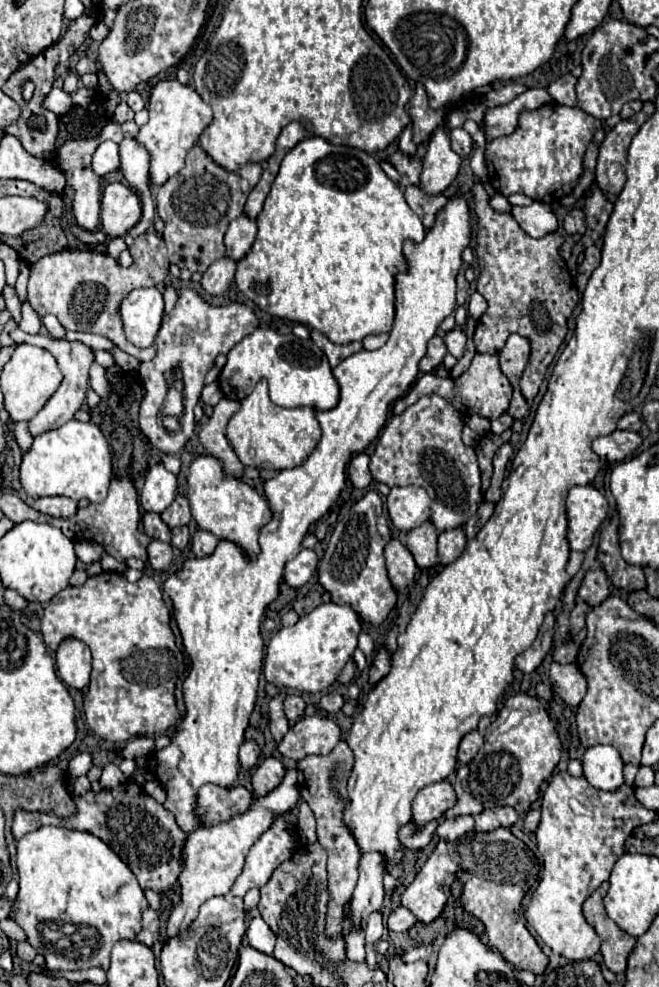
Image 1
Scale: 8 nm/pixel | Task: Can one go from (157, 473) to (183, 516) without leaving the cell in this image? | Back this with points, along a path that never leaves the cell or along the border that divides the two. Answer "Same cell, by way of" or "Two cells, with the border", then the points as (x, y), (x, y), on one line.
Two cells, with the border (161, 515), (161, 512), (164, 512), (173, 503), (173, 500), (175, 500), (178, 494)

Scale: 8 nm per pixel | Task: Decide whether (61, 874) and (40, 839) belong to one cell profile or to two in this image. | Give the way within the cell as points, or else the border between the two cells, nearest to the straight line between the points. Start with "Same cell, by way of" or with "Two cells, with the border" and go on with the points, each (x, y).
Same cell, by way of (59, 875)

